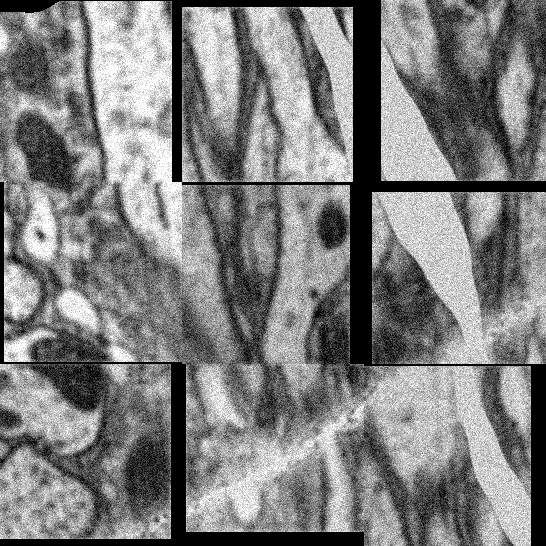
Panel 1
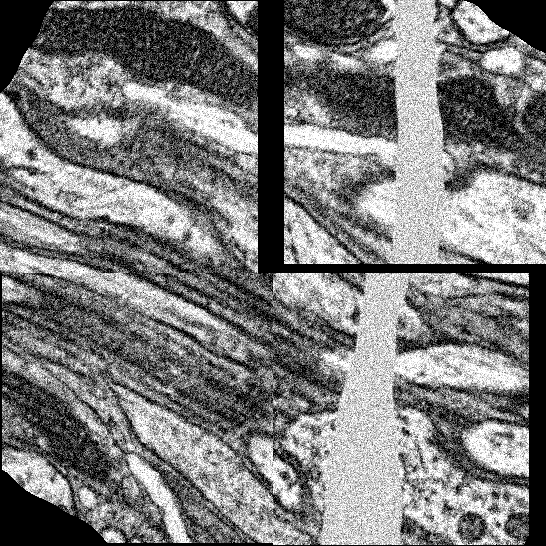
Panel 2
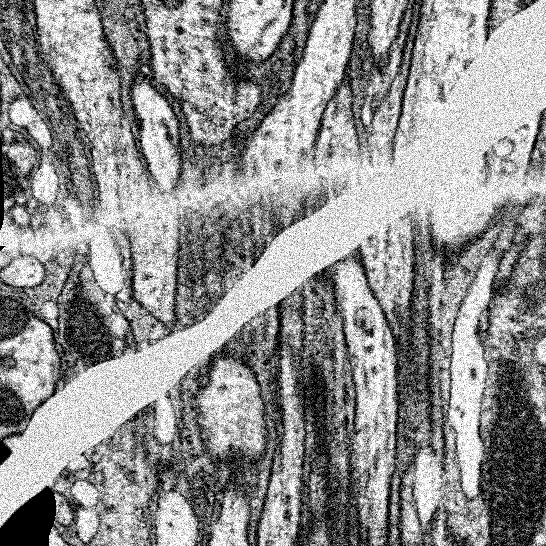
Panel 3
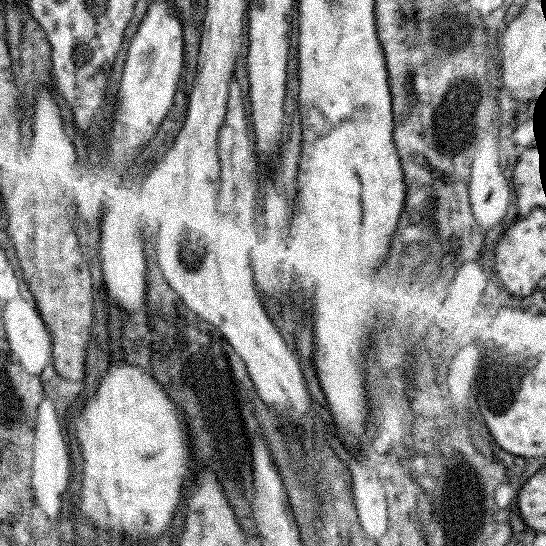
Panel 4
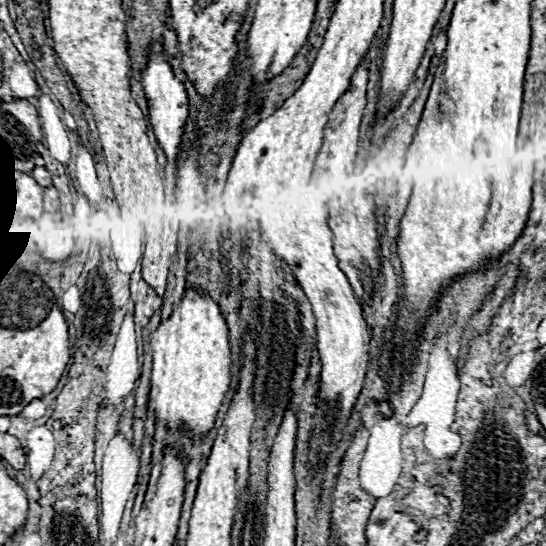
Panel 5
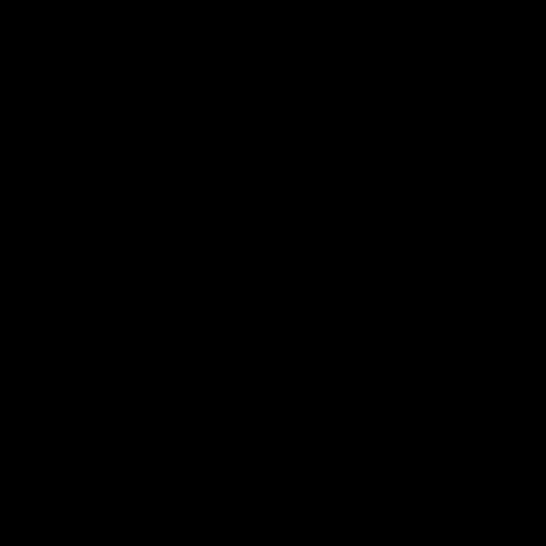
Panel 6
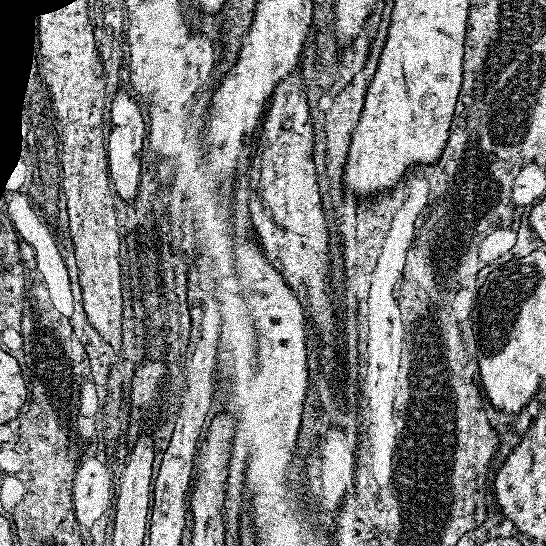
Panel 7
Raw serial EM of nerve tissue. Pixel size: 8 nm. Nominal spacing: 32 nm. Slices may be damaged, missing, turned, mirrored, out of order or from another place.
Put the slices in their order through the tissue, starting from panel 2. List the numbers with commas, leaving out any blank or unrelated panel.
2, 7, 3, 5, 1, 4

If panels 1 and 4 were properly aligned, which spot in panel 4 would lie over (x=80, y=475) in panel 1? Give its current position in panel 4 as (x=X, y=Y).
(x=527, y=476)

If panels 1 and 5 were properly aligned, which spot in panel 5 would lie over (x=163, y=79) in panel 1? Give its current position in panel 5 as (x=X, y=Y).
(x=459, y=57)

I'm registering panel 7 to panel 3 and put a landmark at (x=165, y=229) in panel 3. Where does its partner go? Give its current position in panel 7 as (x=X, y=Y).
(x=106, y=242)

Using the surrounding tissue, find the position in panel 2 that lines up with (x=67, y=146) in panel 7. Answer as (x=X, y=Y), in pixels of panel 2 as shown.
(x=254, y=535)

